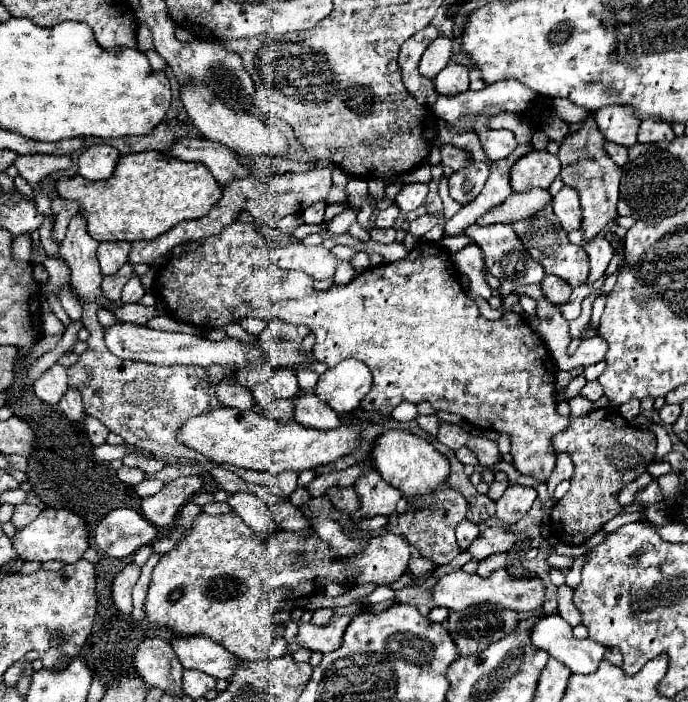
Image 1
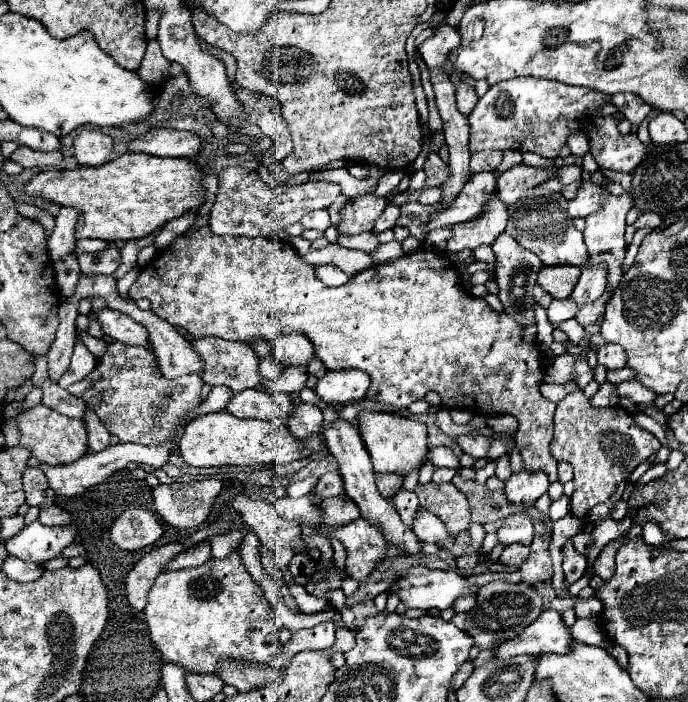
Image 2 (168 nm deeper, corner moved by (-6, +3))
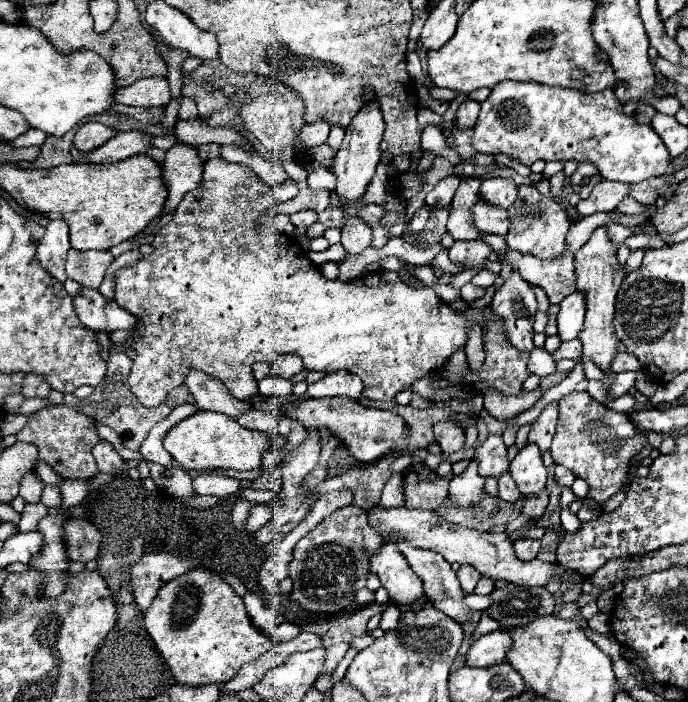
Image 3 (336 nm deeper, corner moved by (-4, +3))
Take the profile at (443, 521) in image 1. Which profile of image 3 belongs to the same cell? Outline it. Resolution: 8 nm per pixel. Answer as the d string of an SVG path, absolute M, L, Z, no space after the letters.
M411 464L403 472L403 488L405 488L405 508L427 508L437 510L447 500L447 488L451 482L451 474L441 478L431 472L425 464Z

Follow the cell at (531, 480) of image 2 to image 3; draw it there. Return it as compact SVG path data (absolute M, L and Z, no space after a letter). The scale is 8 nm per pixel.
M525 446L509 466L509 472L521 492L521 496L537 496L545 490L547 470L543 466L537 446Z

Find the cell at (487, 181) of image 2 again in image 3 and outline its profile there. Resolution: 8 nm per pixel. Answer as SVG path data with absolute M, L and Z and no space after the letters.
M477 196L477 202L471 208L473 214L473 224L477 230L485 232L485 234L499 234L505 236L509 230L509 216L507 210L503 208L493 208L491 204L485 204L485 200L481 200Z

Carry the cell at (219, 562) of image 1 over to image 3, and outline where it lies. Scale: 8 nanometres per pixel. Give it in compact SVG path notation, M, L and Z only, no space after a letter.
M195 568L163 584L143 622L175 680L189 686L227 682L243 664L273 646L273 640L251 622L243 598L233 586L205 568Z

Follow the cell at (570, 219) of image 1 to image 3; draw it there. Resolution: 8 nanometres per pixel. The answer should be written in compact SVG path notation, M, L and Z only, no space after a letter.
M601 180L589 194L589 198L579 200L575 206L581 216L589 216L595 212L611 212L617 208L617 204L629 194L629 184Z

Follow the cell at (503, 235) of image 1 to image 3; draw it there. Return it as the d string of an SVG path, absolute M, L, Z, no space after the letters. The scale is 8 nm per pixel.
M517 270L495 290L491 308L503 316L509 342L521 352L533 350L533 322L537 312L537 298L529 282L525 282Z

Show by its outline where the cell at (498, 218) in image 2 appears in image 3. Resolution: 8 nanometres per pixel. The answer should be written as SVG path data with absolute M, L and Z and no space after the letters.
M455 240L455 244L449 248L449 258L465 264L467 268L475 268L483 266L489 252L491 246L485 240Z

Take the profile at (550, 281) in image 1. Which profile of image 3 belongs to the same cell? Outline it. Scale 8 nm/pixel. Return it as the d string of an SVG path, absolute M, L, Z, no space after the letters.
M507 250L507 262L519 270L519 274L533 286L541 286L551 304L559 304L575 290L573 256L559 256L551 260L539 260L529 254Z

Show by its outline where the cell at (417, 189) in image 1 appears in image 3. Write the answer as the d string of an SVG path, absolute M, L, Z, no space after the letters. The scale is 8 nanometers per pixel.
M451 174L451 176L439 180L439 182L427 192L427 206L437 206L437 208L449 206L449 204L453 202L455 190L457 190L457 186L459 186L459 182L461 182L461 180L457 180L457 178L459 178L459 176Z

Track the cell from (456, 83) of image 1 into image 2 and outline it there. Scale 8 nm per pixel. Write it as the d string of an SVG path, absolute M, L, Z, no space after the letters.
M461 84L461 86L457 88L455 98L457 98L457 108L459 108L459 112L465 114L465 116L475 108L475 104L477 104L477 100L479 100L471 84Z

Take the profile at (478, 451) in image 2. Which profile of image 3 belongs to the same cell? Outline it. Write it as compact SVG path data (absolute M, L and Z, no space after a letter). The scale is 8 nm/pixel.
M489 434L485 442L481 442L475 450L475 460L479 464L481 476L499 478L503 472L509 470L507 448L499 434Z

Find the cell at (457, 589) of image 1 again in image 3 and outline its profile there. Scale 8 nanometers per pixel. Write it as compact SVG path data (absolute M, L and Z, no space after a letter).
M383 544L379 554L373 556L371 568L379 576L383 588L389 592L395 604L413 604L425 596L423 582L411 570L411 566L395 548L395 544Z

